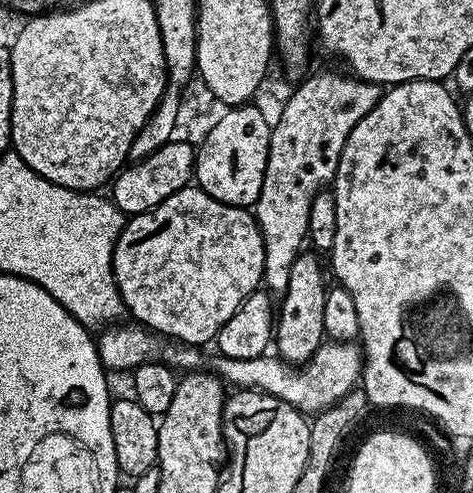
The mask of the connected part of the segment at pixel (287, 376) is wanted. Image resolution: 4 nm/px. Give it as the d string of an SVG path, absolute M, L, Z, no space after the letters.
M326 341L304 364L293 365L282 362L280 357L269 357L235 360L218 353L211 370L230 387L270 394L309 416L328 410L341 399L350 397L354 393L353 385L356 382L358 385L363 378L363 351L357 342Z

